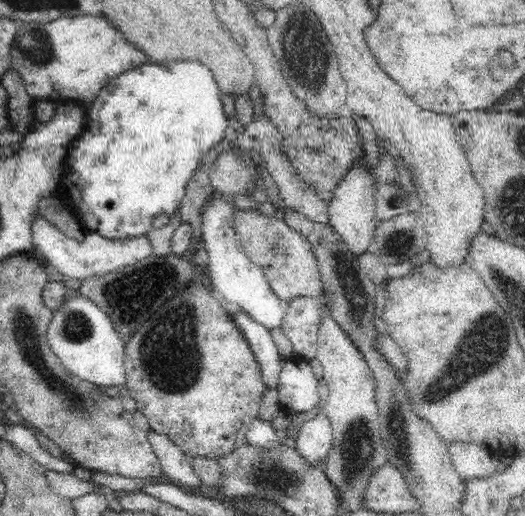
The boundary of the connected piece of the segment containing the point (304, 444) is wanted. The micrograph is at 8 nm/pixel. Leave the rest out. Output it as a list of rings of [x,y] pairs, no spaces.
[[[325,413],[306,421],[295,438],[295,451],[303,458],[306,466],[314,468],[324,462],[332,446],[332,433]]]

